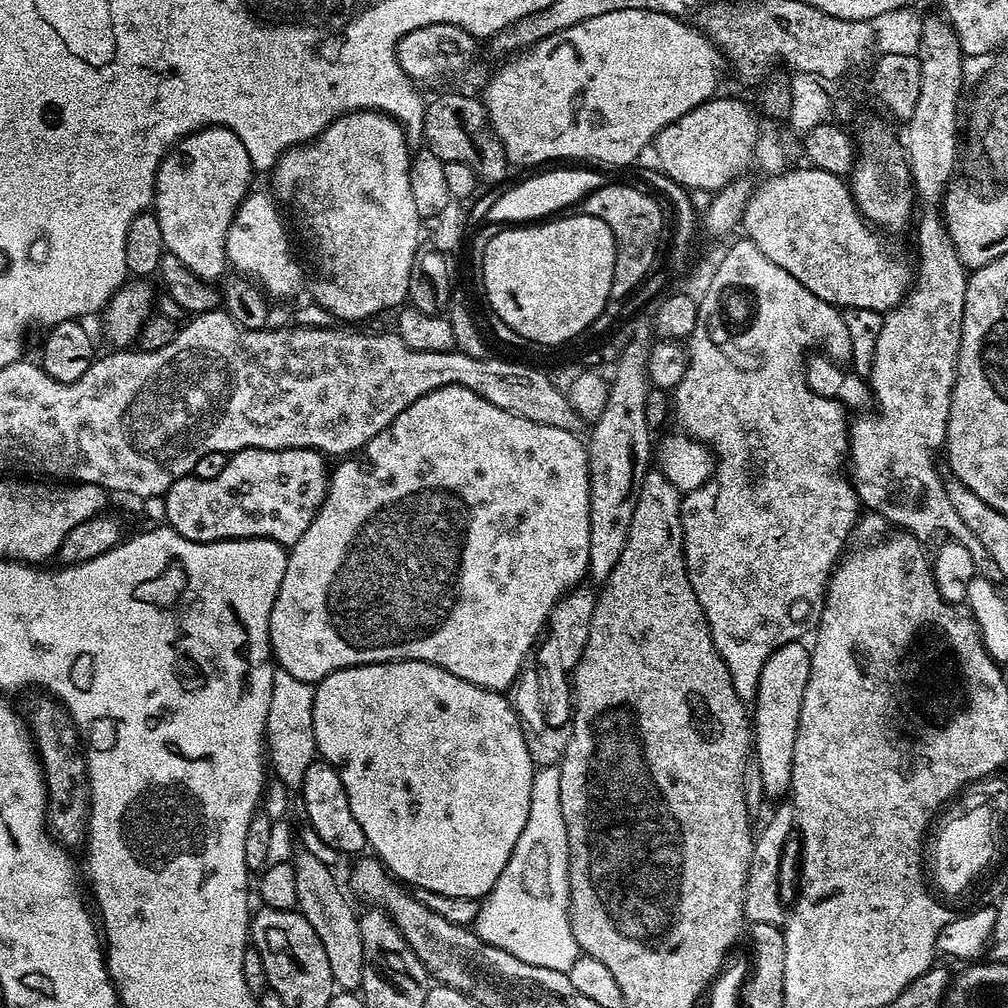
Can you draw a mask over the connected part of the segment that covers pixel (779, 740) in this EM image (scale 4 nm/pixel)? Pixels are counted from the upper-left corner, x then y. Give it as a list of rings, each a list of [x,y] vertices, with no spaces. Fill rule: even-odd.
[[[800,640],[783,644],[762,666],[754,701],[754,767],[758,770],[765,797],[789,795],[792,786],[794,738],[798,738],[798,718],[802,714],[802,694],[810,682],[811,651]]]

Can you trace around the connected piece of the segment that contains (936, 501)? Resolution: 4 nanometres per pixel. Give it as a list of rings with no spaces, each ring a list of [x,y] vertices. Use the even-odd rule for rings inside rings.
[[[939,207],[928,208],[921,214],[920,225],[916,228],[916,252],[920,255],[920,269],[917,272],[915,269],[914,283],[904,299],[883,317],[884,324],[874,346],[870,387],[876,412],[860,416],[857,420],[855,417],[850,424],[850,479],[861,503],[869,511],[884,517],[889,525],[910,532],[923,544],[938,536],[949,538],[976,556],[982,549],[982,542],[951,505],[943,477],[941,473],[936,473],[936,460],[932,457],[932,451],[944,443],[952,387],[956,381],[960,327],[964,324],[964,314],[970,304],[969,273],[958,258],[958,250],[944,226]],[[924,494],[928,494],[928,502],[917,502],[919,496]]]

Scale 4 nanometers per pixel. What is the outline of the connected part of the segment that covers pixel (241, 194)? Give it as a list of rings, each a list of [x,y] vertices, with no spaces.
[[[219,126],[199,128],[197,132],[183,136],[160,159],[156,171],[154,214],[162,230],[162,242],[166,251],[174,254],[176,261],[186,266],[186,270],[190,270],[200,280],[219,281],[219,276],[223,274],[224,268],[226,269],[226,234],[234,214],[240,209],[240,203],[250,191],[247,184],[251,182],[252,175],[254,169],[250,154],[246,154],[246,146],[242,146],[238,134]]]

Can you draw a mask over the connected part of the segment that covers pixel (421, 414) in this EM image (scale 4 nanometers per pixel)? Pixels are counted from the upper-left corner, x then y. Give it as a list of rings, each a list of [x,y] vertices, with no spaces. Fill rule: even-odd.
[[[453,384],[434,390],[422,398],[418,398],[418,402],[406,406],[406,410],[402,410],[402,414],[398,414],[398,418],[394,418],[394,422],[390,422],[390,426],[386,426],[386,430],[382,430],[377,436],[370,438],[370,442],[364,445],[359,454],[352,454],[341,459],[337,463],[340,465],[337,468],[335,465],[331,469],[328,493],[324,495],[324,501],[316,512],[314,522],[310,522],[310,526],[306,526],[306,534],[302,534],[302,538],[298,538],[298,542],[291,545],[286,562],[286,574],[282,574],[282,586],[278,590],[278,598],[274,598],[274,606],[270,610],[268,641],[272,643],[275,663],[286,674],[294,674],[294,678],[315,686],[327,678],[331,672],[337,672],[343,668],[353,668],[356,664],[384,664],[387,660],[421,660],[422,662],[430,662],[434,666],[442,666],[442,670],[450,670],[450,674],[458,674],[458,678],[466,678],[466,682],[474,682],[474,686],[488,688],[491,692],[503,693],[505,690],[511,689],[512,685],[516,683],[517,676],[525,667],[526,661],[524,659],[527,658],[528,651],[531,650],[532,643],[536,640],[536,635],[545,631],[548,615],[552,613],[552,608],[566,593],[572,591],[583,581],[580,579],[585,579],[588,571],[588,559],[590,558],[588,449],[585,441],[579,440],[578,437],[576,432],[558,430],[554,426],[542,426],[538,422],[530,422],[526,418],[510,414],[506,410],[486,402],[486,398],[474,394],[474,390],[466,390],[462,386],[454,386]]]

